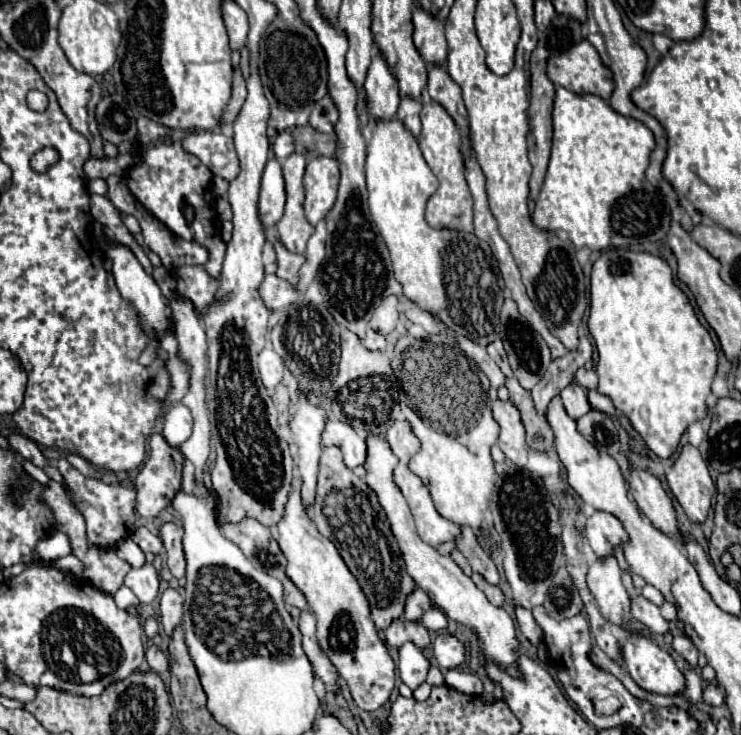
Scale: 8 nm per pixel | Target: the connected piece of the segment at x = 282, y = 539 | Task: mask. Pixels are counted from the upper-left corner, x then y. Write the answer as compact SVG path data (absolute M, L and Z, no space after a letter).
M296 478L284 508L284 516L276 526L276 540L288 560L286 574L304 592L308 608L316 614L316 638L320 648L336 666L338 674L346 680L358 708L378 710L388 702L394 688L394 660L370 620L370 604L358 580L354 580L354 574L346 568L336 546L316 530L314 522L306 514L306 506L300 498L300 486L302 480Z

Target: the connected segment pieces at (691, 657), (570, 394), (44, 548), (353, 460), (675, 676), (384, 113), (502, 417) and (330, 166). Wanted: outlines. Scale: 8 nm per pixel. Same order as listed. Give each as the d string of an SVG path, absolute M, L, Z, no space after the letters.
M676 634L676 636L674 636L672 648L674 648L692 668L696 668L696 664L698 664L698 650L694 648L694 644L692 644L684 634Z
M572 382L570 386L566 386L562 392L560 392L560 400L564 404L564 410L570 418L578 420L580 416L584 416L586 412L590 412L590 404L586 400L586 388L578 386L576 382Z
M54 532L40 540L36 546L36 558L40 562L52 562L71 553L68 537L62 532Z
M328 420L322 432L322 446L338 446L344 454L344 464L356 468L366 460L366 442L348 424Z
M638 632L638 636L628 634L624 638L624 642L620 644L620 648L622 648L624 666L628 668L632 680L640 688L644 688L646 692L652 692L652 694L680 694L680 692L684 692L684 674L678 670L672 656L668 652L664 652L658 644L654 644L652 638L644 636L640 632Z
M376 52L372 58L372 64L368 68L368 76L364 82L364 90L368 98L368 110L376 120L396 116L396 110L400 104L398 82L380 52Z
M496 398L492 402L492 416L500 426L500 438L498 438L500 450L506 454L508 460L522 466L522 462L526 460L526 454L528 454L528 448L526 448L526 440L524 440L526 432L520 422L518 408L510 402Z
M318 156L308 162L304 174L304 186L306 186L304 212L310 224L316 226L330 212L336 200L338 182L340 182L340 170L334 158Z

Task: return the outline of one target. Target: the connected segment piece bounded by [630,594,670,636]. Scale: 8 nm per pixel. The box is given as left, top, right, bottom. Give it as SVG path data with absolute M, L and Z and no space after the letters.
M636 596L636 598L632 598L632 616L636 618L636 620L640 620L642 624L646 624L654 634L666 634L668 630L670 630L670 624L668 624L668 620L664 620L662 618L662 614L660 614L660 608L656 606L656 604L652 604L650 600L646 600L644 596Z

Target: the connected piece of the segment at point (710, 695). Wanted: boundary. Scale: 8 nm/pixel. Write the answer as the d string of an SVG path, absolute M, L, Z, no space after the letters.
M708 684L704 688L704 702L710 706L722 706L724 704L724 692L716 684Z

